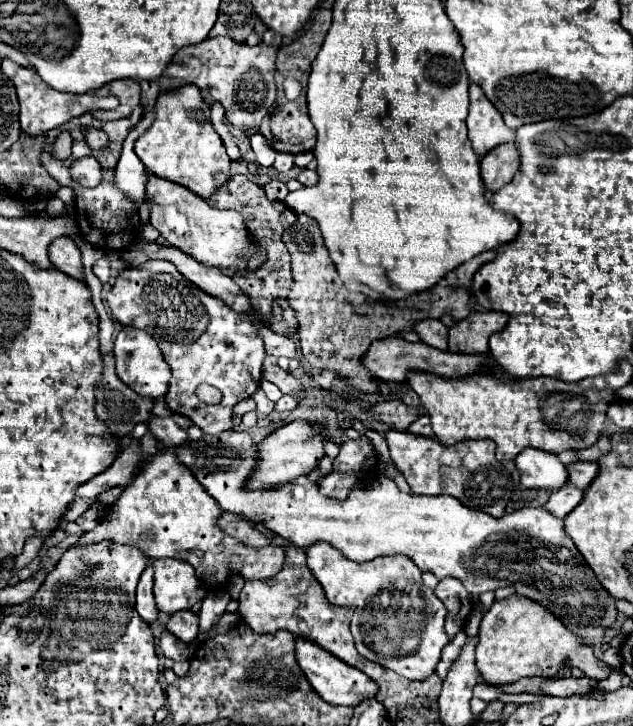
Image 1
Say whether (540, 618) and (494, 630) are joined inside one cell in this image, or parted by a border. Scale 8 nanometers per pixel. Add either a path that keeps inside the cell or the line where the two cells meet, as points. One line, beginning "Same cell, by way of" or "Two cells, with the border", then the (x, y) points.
Same cell, by way of (518, 627)

